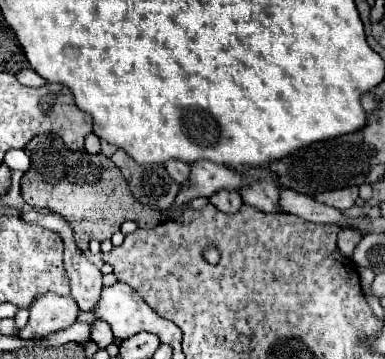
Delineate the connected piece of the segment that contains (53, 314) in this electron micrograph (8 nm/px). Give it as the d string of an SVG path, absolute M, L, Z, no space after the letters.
M45 293L31 305L29 323L19 331L21 339L41 339L71 327L79 317L79 307L71 295Z

